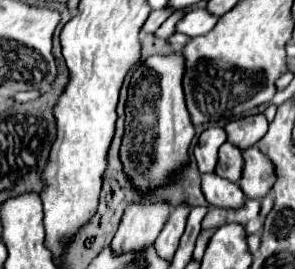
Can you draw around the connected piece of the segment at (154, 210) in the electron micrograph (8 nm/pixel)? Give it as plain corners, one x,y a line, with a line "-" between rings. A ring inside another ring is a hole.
167,201
129,203
121,219
119,231
113,237
113,243
111,243
113,251
117,253
133,251
133,249
141,251
143,247
147,247
157,239
167,217
169,217

